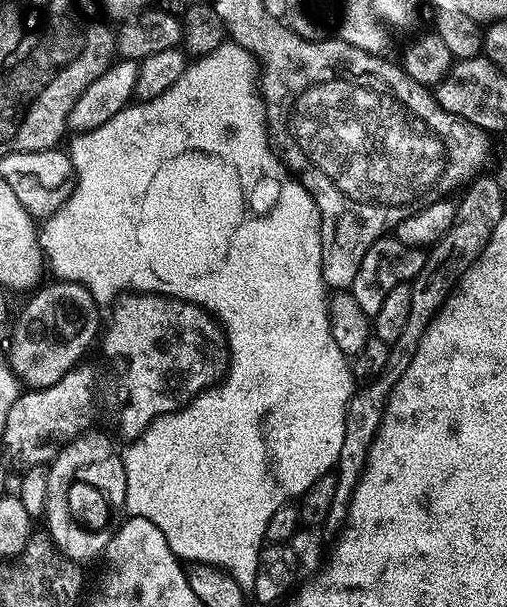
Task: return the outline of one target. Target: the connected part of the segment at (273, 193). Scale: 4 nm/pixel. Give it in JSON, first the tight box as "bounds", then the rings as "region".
{"bounds":[39,40,355,591],"region":[[[226,40],[205,57],[190,61],[183,76],[179,76],[179,80],[175,80],[175,84],[171,84],[171,88],[167,88],[167,92],[159,97],[134,101],[111,116],[107,124],[99,124],[99,128],[94,130],[80,131],[74,138],[77,139],[67,146],[75,175],[73,190],[64,204],[39,226],[41,252],[44,261],[53,265],[52,277],[62,282],[82,282],[99,304],[112,303],[129,291],[165,294],[168,298],[194,302],[216,317],[229,339],[231,361],[223,381],[204,390],[188,406],[154,418],[123,451],[126,511],[132,517],[151,520],[151,524],[155,524],[155,528],[167,536],[167,544],[178,560],[217,566],[228,572],[242,590],[252,591],[261,551],[266,545],[267,524],[275,512],[300,499],[307,488],[315,484],[315,480],[336,467],[339,448],[343,448],[345,413],[355,393],[355,379],[347,355],[339,352],[329,327],[327,287],[321,271],[321,213],[305,185],[282,165],[278,155],[271,149],[269,128],[265,125],[265,104],[259,93],[259,74],[251,65],[250,54],[236,40]]]}

